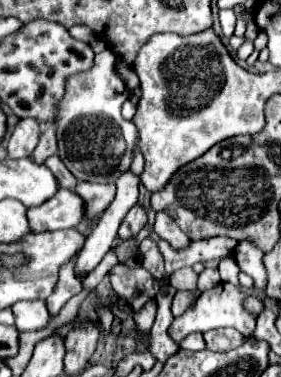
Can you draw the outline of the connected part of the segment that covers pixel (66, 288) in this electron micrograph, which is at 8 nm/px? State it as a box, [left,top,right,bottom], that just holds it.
[46,261,82,317]

